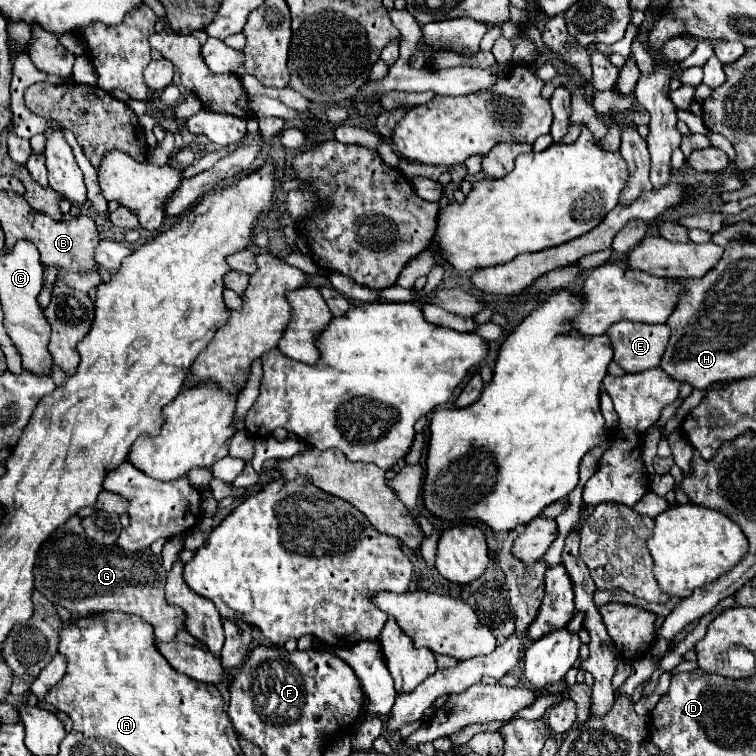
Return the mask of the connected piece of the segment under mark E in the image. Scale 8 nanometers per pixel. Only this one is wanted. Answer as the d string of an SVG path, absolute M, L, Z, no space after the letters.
M617 322L607 334L615 350L613 360L625 372L643 372L659 366L669 340L669 328L665 324Z

